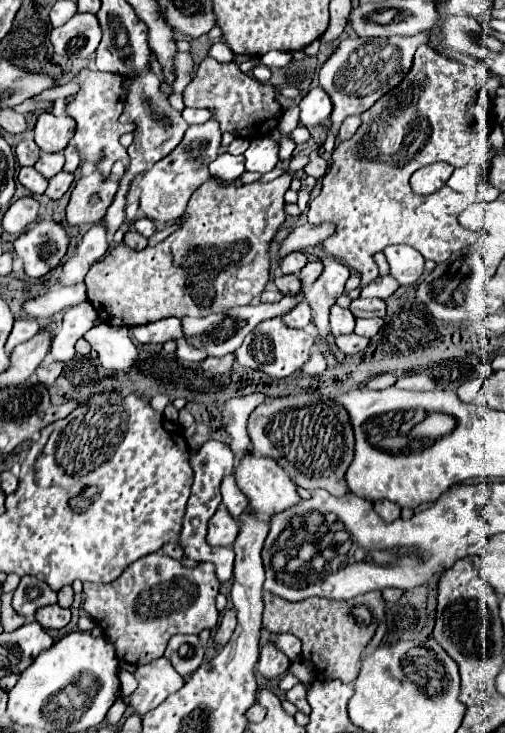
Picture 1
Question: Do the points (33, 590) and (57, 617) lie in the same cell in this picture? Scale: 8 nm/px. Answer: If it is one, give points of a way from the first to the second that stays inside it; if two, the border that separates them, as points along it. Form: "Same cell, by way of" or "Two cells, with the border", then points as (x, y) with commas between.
Two cells, with the border (35, 620), (35, 612), (38, 612), (41, 608), (43, 608), (43, 606), (50, 606), (57, 603)

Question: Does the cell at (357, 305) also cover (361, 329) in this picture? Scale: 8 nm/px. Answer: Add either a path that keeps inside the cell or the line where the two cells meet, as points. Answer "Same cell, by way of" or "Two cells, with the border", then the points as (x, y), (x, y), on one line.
Two cells, with the border (356, 319), (369, 319), (378, 317), (384, 318)

